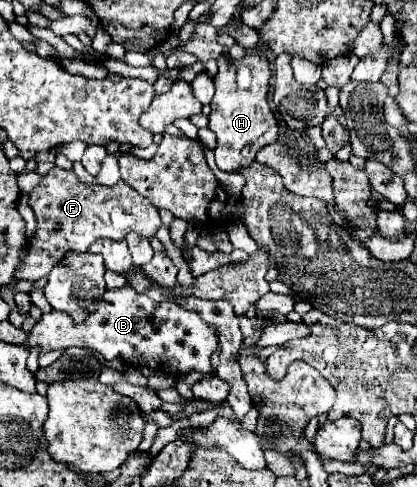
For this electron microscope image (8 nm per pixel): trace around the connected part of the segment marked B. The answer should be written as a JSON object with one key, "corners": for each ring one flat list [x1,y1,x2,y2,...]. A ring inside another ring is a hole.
{"corners":[[130,285,108,289,102,295,98,311,84,323,74,323,66,313,50,311,42,315,42,321,36,323,28,335,28,347,40,347,42,353,86,345,108,361,118,357,130,361,134,367,148,367,154,371,160,367,170,375,188,375,190,371,210,375,210,355,216,351,216,341,216,327,206,323,196,311,188,311,172,301,156,303,150,297,136,293]]}

